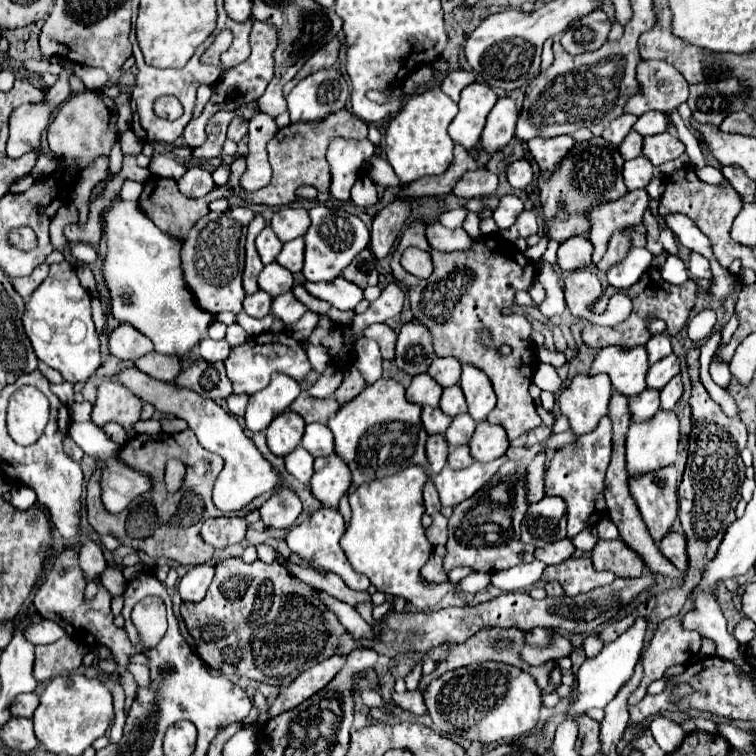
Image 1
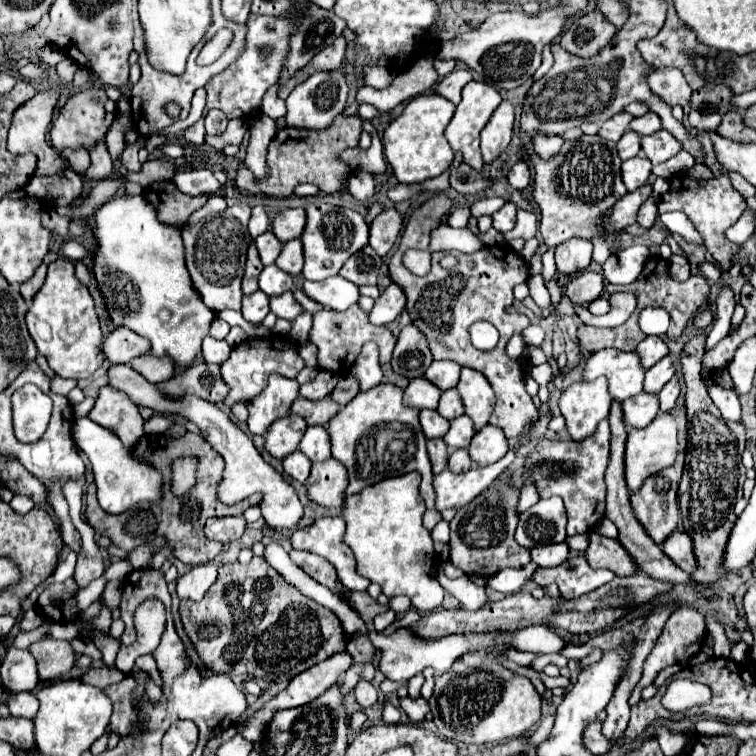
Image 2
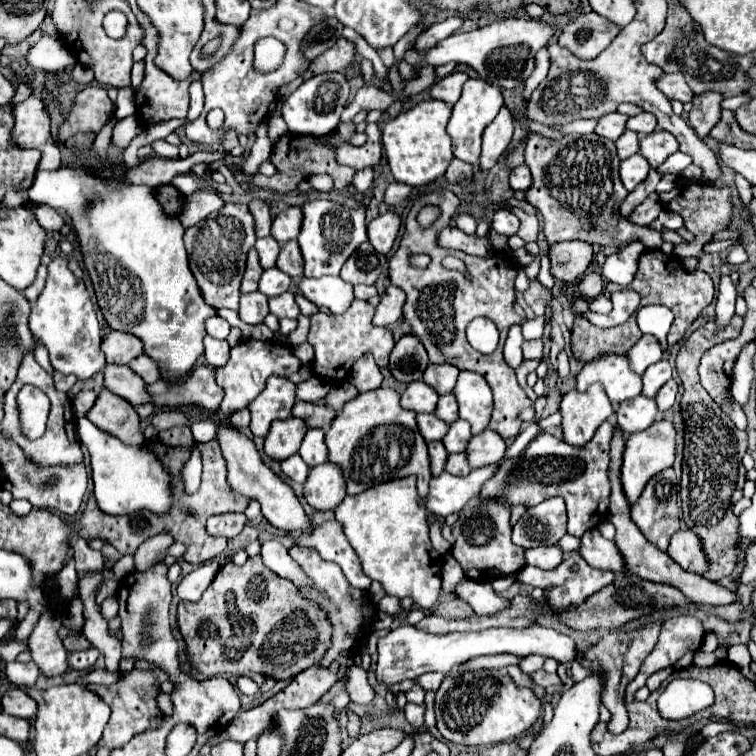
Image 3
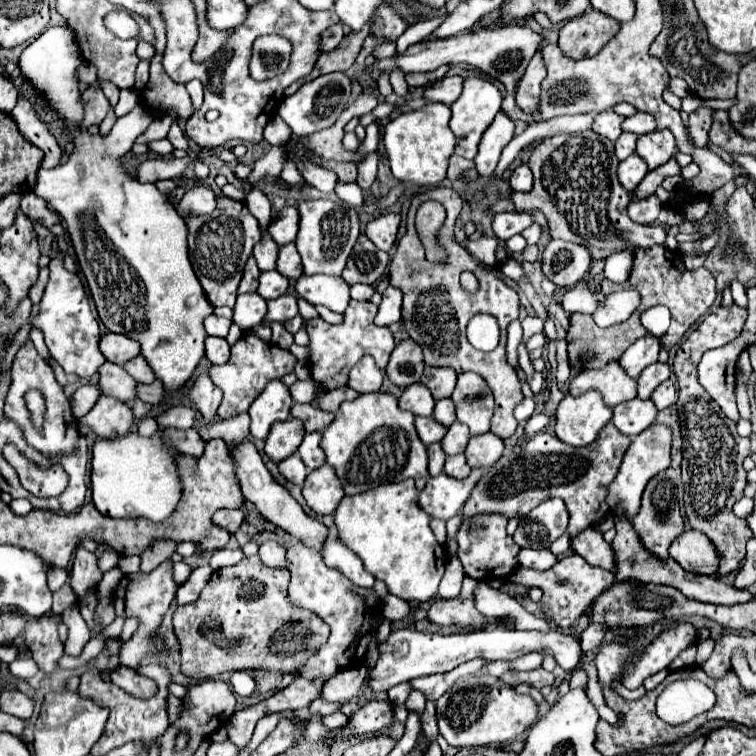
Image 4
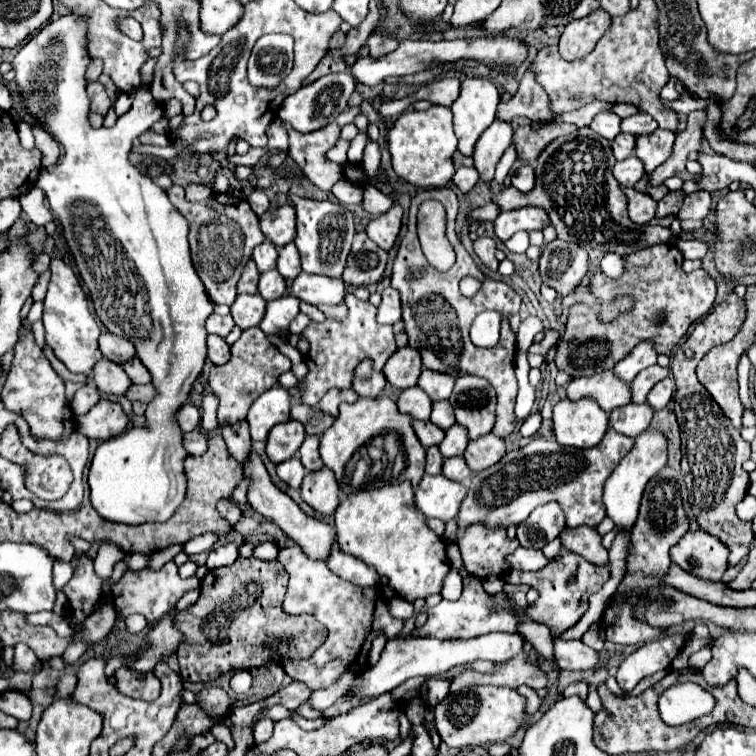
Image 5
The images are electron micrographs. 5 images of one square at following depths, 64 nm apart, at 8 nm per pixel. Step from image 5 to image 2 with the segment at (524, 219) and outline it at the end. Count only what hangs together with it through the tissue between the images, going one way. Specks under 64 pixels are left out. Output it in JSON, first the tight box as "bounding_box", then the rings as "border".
{"bounding_box":[492,202,516,232],"border":[[[508,202],[504,208],[500,208],[498,212],[494,212],[492,214],[492,218],[494,218],[494,228],[498,230],[498,232],[510,232],[512,228],[514,228],[514,224],[516,224],[516,206],[512,204],[512,202]]]}

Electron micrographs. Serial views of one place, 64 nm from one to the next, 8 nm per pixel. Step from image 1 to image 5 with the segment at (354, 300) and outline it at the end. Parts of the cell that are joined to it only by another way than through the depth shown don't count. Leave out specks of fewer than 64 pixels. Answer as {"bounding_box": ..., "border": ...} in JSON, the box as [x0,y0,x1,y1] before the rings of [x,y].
{"bounding_box":[292,274,346,306],"border":[[[298,274],[298,278],[292,282],[292,294],[312,306],[320,304],[340,304],[344,302],[346,286],[342,278],[332,280],[328,276],[310,276],[310,274]]]}

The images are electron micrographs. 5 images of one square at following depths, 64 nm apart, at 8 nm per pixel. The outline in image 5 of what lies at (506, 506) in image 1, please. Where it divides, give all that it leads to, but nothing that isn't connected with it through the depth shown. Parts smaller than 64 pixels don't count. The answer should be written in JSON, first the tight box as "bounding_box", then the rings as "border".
{"bounding_box":[458,524,518,580],"border":[[[472,524],[472,528],[458,534],[458,546],[466,570],[482,580],[492,574],[504,576],[508,572],[504,556],[514,552],[518,542],[508,540],[504,528],[480,528],[480,524]]]}

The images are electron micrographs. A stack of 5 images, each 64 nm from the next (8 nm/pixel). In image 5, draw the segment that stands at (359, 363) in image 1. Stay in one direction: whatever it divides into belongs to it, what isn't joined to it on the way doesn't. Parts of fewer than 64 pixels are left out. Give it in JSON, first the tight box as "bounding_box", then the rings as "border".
{"bounding_box":[352,360,386,398],"border":[[[364,360],[360,364],[360,368],[356,368],[356,380],[352,384],[352,390],[360,398],[376,398],[376,396],[380,396],[384,384],[386,384],[384,374],[382,372],[376,372],[372,368],[372,362],[370,360]]]}

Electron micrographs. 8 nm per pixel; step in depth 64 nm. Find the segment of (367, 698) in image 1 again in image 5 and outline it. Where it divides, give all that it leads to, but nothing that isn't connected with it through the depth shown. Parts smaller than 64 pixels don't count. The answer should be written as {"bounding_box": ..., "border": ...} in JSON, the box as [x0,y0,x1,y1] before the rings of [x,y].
{"bounding_box":[308,672,360,712],"border":[[[348,672],[348,674],[344,674],[336,684],[332,684],[332,688],[324,688],[324,690],[312,692],[312,696],[310,696],[310,700],[308,700],[310,708],[324,712],[324,710],[326,710],[328,706],[332,706],[344,692],[348,692],[348,688],[352,688],[356,676],[360,676],[360,674],[358,674],[358,672]]]}

